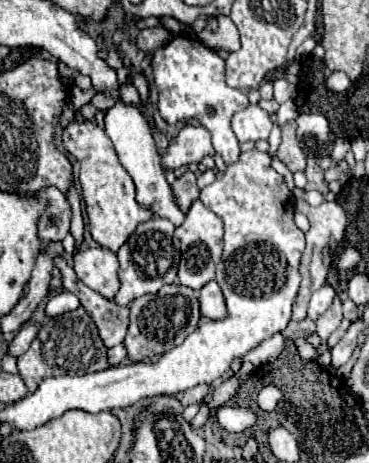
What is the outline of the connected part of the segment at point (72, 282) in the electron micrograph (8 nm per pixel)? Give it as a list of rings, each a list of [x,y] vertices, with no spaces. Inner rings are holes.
[[[60,257],[56,261],[56,267],[62,271],[62,283],[64,287],[74,293],[80,299],[80,305],[86,309],[86,313],[92,317],[92,321],[98,327],[98,333],[104,341],[104,345],[110,349],[124,341],[124,333],[128,331],[128,307],[120,307],[104,299],[100,293],[86,287],[74,273],[70,265]]]

